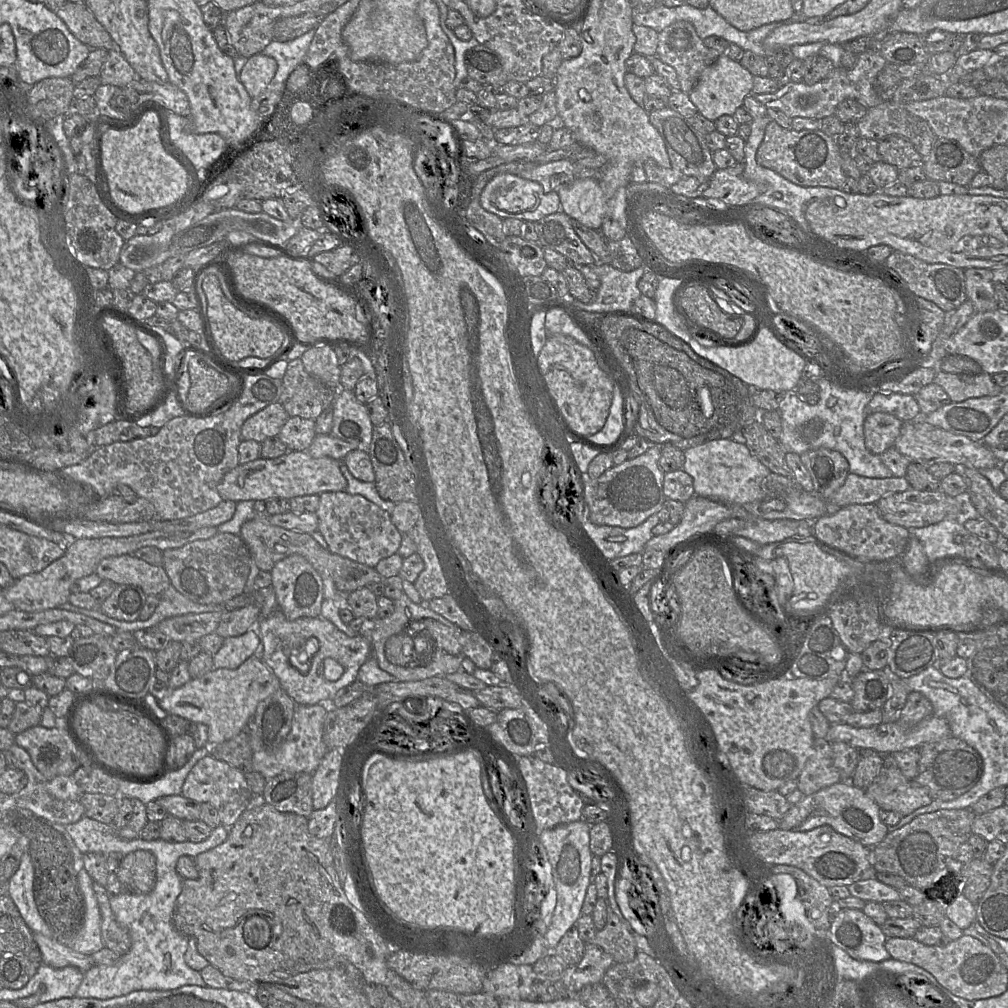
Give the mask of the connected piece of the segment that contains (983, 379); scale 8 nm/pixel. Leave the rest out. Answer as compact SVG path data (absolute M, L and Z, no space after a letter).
M939 371L934 383L945 390L952 402L994 396L1001 392L1001 387L993 381L992 375L985 372L973 375Z

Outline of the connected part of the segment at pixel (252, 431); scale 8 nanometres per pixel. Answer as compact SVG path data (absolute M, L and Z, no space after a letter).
M280 402L272 403L250 416L243 423L242 440L255 440L262 443L269 437L278 436L289 417Z

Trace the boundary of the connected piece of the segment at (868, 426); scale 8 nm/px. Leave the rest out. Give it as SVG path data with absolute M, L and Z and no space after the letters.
M886 412L868 413L864 421L865 444L870 452L881 455L894 445L904 422Z

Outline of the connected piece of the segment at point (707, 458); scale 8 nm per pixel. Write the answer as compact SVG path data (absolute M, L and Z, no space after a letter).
M739 437L712 440L685 450L682 470L692 478L695 495L717 500L730 506L742 506L764 499L764 479L771 473L767 467L750 453Z

